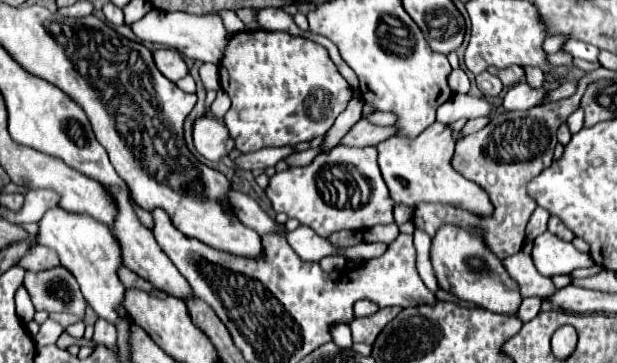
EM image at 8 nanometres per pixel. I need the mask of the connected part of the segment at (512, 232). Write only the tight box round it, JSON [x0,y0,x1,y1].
[413,89,583,259]

